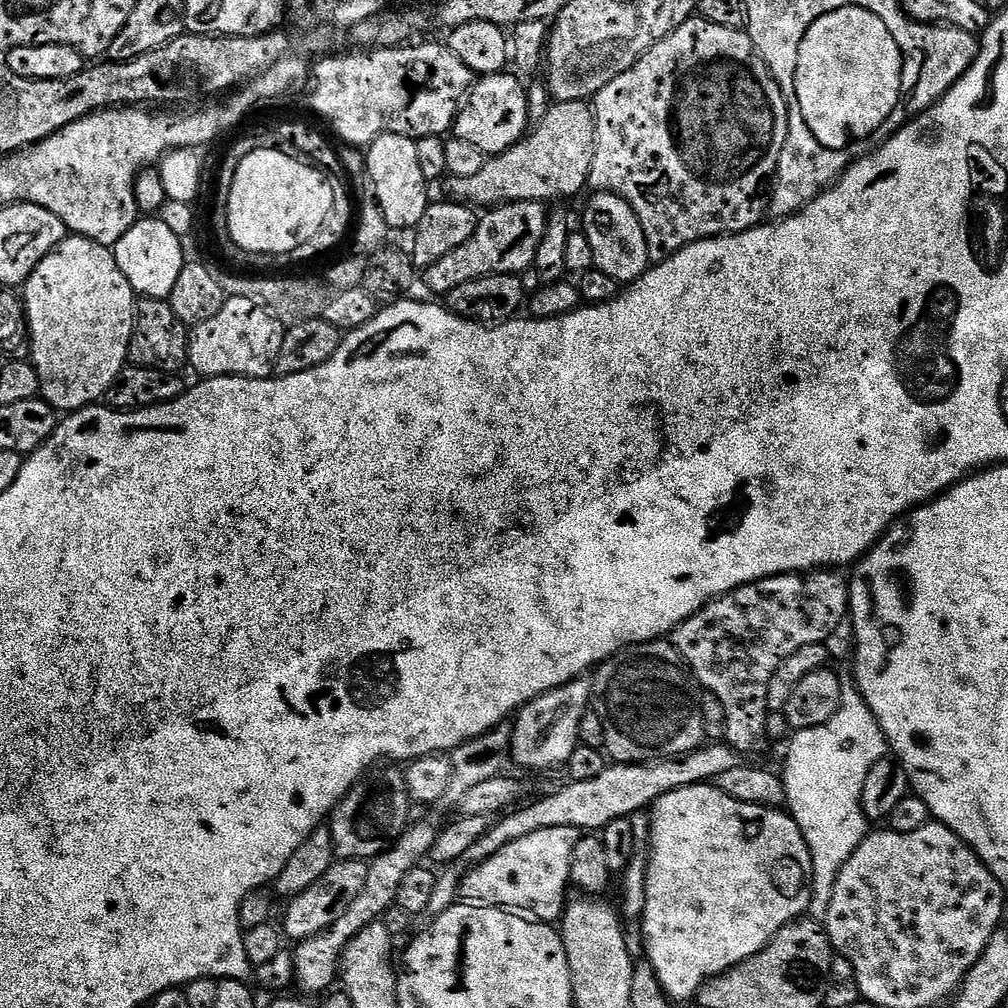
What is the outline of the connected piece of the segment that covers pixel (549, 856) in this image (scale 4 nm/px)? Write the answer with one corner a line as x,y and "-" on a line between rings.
550,828
502,846
489,860
465,871
458,885
459,899
515,910
541,922
559,921
566,905
564,887
567,889
570,884
570,862
577,839
577,833
571,828

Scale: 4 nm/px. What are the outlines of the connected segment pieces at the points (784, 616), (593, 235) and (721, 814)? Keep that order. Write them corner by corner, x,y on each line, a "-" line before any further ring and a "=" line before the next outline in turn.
813,570
803,574
767,576
764,580
755,580
752,584
744,584
741,588
735,588
733,592
728,592
725,596
719,596
716,600
709,600
708,603
698,609
693,616
686,618
686,622
682,622
678,627
672,629
670,642
680,651
680,657
682,657
685,664
688,665
688,671
692,673
695,683
699,685
705,693
716,696
718,702
722,702
722,710
724,711
723,739
736,753
748,754
748,752
754,751
760,743
765,743
766,737
764,730
766,728
766,718
770,711
768,706
768,687
770,686
770,678
778,670
780,663
786,658
790,658
790,654
794,654
794,650
798,650
802,646
824,644
825,641
827,641
827,636
830,635
843,620
845,623
846,617
850,612
848,606
848,580
845,579
845,577
840,577
840,574
841,573
836,570
=
593,191
591,195
588,205
584,208
582,231
586,238
590,238
590,246
594,249
594,265
610,274
610,278
627,286
650,267
646,234
634,210
624,201
623,196
598,191
=
712,782
687,785
678,790
670,790
668,794
662,794
650,805
650,811
647,813
646,819
648,821
648,838
646,841
645,908
644,912
638,917
640,932
644,935
644,952
648,955
645,956
646,962
654,970
656,980
660,983
660,990
668,997
669,1001
691,1001
708,977
719,976
726,969
741,964
754,954
758,954
772,941
772,937
781,928
805,915
810,904
808,887
812,859
808,853
806,842
802,838
802,830
798,830
798,826
792,821
787,811
776,806
751,804
750,802
735,800
726,795
721,788
717,788
715,783

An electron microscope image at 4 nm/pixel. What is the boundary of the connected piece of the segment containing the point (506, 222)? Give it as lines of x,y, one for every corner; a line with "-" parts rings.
514,201
502,203
485,211
476,221
476,233
456,250
450,250
444,258
423,269
424,284
432,292
447,294
462,282
477,280
494,274
520,276
536,263
538,242
544,237
548,225
549,209
538,201

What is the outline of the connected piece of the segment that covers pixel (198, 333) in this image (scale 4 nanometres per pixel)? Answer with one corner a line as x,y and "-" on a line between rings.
229,296
214,318
206,318
206,322
189,331
187,367
193,368
200,378
248,376
263,380
273,375
281,335
281,325
263,304
255,304
250,298

